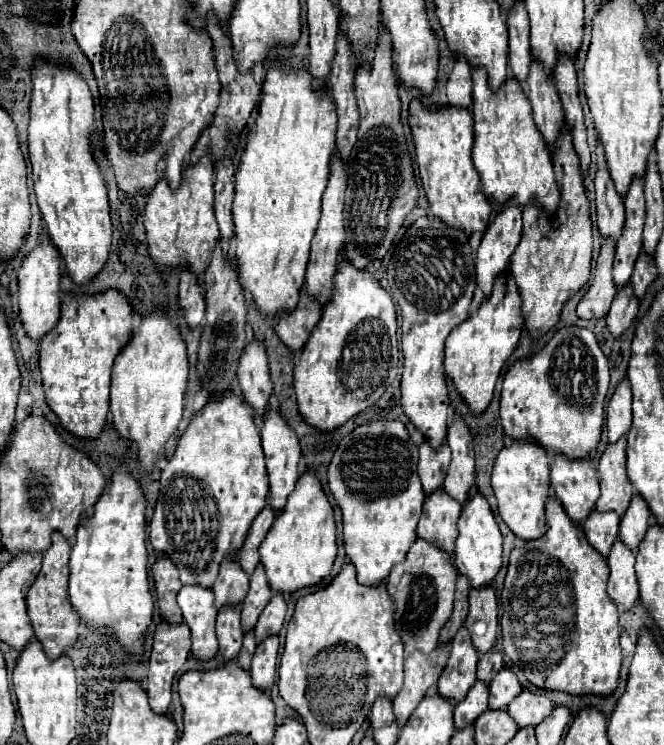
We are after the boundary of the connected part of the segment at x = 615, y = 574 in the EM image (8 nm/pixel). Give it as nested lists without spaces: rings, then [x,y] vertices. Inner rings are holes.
[[[617,540],[607,558],[607,564],[611,570],[607,594],[623,612],[629,612],[637,604],[637,598],[639,598],[637,578],[635,578],[637,576],[635,554],[631,554],[631,550],[627,550],[627,546],[621,544],[621,540]]]

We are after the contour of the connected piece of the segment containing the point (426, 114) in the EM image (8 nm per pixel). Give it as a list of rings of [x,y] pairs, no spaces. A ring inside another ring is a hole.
[[[411,102],[409,124],[411,124],[413,140],[415,140],[415,154],[417,154],[421,184],[423,184],[423,190],[425,190],[425,196],[427,196],[427,202],[429,202],[433,216],[441,218],[441,222],[445,222],[447,226],[453,226],[453,228],[465,232],[467,236],[471,236],[475,232],[485,234],[487,226],[493,220],[493,210],[491,210],[491,202],[481,192],[481,178],[479,178],[479,174],[473,166],[473,160],[471,160],[473,118],[471,118],[469,110],[447,106],[447,108],[431,112],[431,110],[423,108],[419,102]]]

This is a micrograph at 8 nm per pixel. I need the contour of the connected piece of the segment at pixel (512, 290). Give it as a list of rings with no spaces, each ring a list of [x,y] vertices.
[[[505,274],[505,278],[497,278],[491,298],[481,304],[477,316],[467,318],[449,334],[445,344],[445,374],[463,396],[473,414],[479,416],[489,406],[501,368],[517,348],[521,328],[523,316],[519,290],[515,286],[515,280]]]

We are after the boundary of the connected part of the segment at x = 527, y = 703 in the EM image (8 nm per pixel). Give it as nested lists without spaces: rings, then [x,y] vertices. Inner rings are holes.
[[[521,692],[507,708],[509,714],[513,714],[513,720],[519,728],[525,726],[537,726],[541,724],[553,710],[551,700],[547,700],[545,694],[539,692]]]

